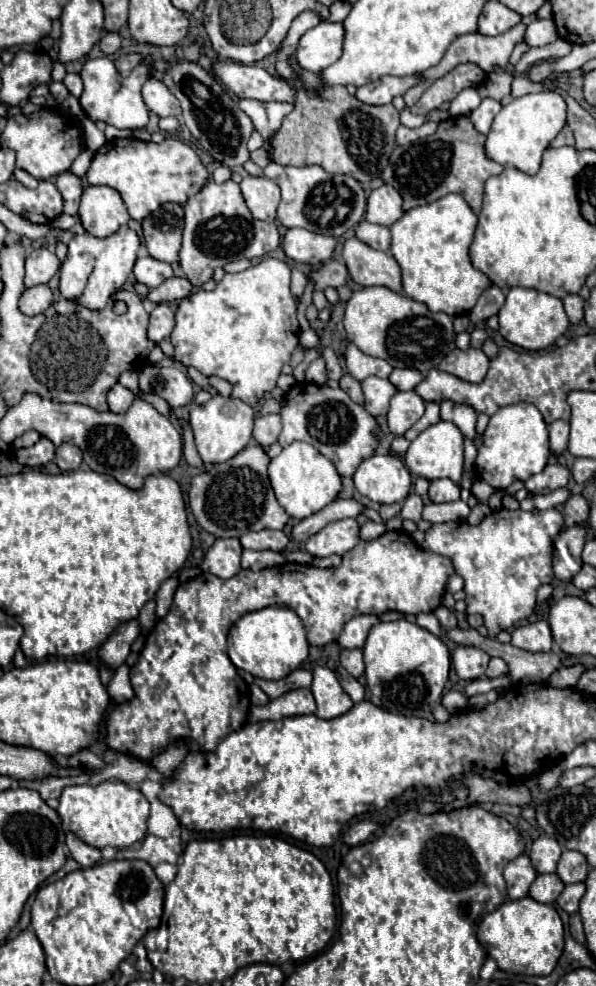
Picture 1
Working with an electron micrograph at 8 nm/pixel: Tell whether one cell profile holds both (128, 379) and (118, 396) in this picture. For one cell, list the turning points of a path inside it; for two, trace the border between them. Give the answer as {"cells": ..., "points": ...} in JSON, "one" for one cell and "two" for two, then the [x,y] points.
{"cells":"two","points":[[118,383],[121,384],[121,386],[125,386],[125,388],[131,390],[131,392],[133,392],[133,394],[136,394],[137,396]]}

